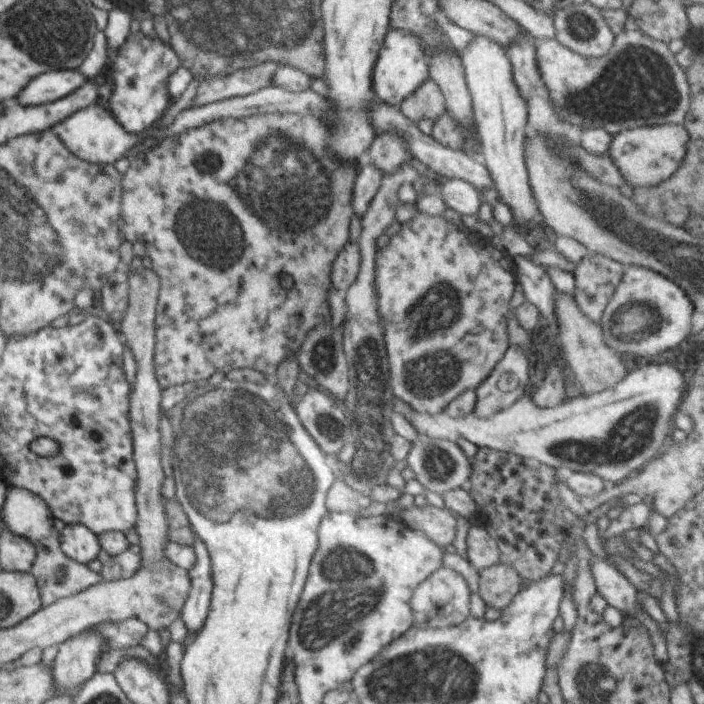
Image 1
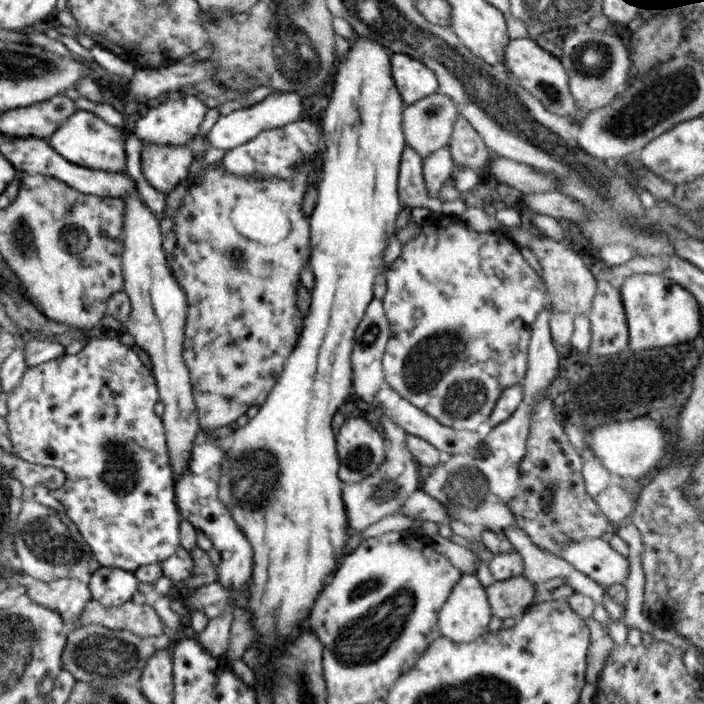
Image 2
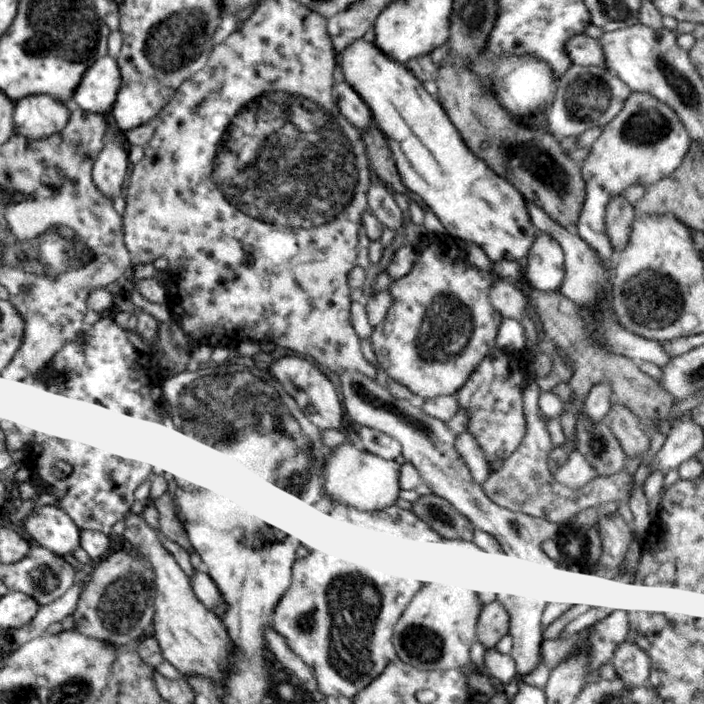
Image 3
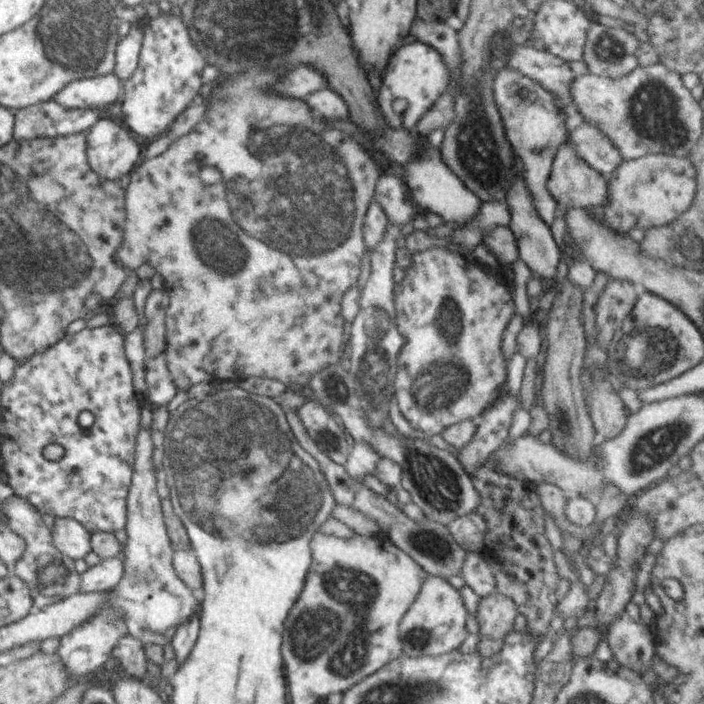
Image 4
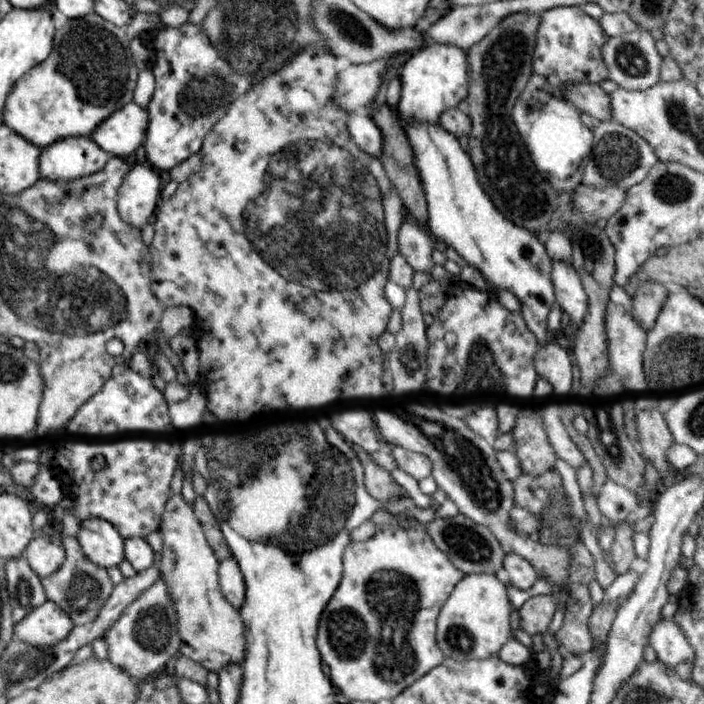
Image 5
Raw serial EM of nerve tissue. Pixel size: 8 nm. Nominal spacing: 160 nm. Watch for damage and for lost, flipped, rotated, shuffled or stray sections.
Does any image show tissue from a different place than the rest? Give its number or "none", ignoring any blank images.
none

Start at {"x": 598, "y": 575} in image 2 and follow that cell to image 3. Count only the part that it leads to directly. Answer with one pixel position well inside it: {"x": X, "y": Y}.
{"x": 632, "y": 664}

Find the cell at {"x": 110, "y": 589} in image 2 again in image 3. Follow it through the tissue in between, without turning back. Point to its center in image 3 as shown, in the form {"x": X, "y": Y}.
{"x": 49, "y": 527}

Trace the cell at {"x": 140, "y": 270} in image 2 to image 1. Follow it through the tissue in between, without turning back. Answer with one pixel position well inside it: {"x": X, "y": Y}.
{"x": 156, "y": 594}

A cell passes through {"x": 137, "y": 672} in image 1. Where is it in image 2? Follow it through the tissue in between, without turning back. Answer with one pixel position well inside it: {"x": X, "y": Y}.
{"x": 155, "y": 684}

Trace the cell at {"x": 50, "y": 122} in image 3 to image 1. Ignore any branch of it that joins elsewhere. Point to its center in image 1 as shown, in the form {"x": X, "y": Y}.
{"x": 16, "y": 120}

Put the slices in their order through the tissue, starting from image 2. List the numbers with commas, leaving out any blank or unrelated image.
2, 1, 4, 5, 3

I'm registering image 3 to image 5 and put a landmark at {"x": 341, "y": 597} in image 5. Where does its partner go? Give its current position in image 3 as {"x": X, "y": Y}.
{"x": 300, "y": 594}

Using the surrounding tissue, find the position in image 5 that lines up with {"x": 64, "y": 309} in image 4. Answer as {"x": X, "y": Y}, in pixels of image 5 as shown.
{"x": 94, "y": 352}

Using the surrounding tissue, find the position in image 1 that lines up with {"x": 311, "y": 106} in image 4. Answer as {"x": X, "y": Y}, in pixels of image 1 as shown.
{"x": 295, "y": 91}

